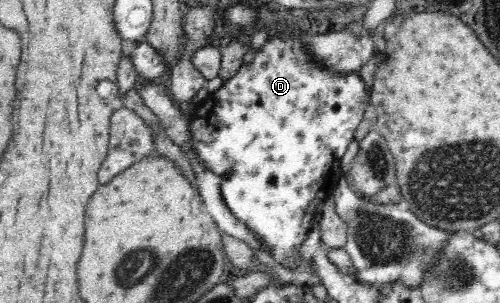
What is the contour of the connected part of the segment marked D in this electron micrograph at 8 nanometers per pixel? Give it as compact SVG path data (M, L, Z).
M285 30L285 32L277 32L275 36L269 36L267 42L255 52L255 60L241 65L239 70L236 70L231 78L223 82L217 91L208 93L191 116L188 124L188 146L200 162L200 166L220 179L220 200L224 202L228 212L238 222L242 222L251 235L255 235L259 239L261 251L267 252L273 258L273 262L277 262L281 268L285 268L289 272L301 271L304 243L310 236L310 232L316 227L313 218L319 217L323 204L332 200L339 179L345 175L342 173L340 160L353 140L355 129L363 118L365 106L371 103L371 92L371 86L365 84L359 70L337 73L335 69L329 69L325 63L317 61L317 57L311 53L311 49L307 48L307 44L297 34Z

